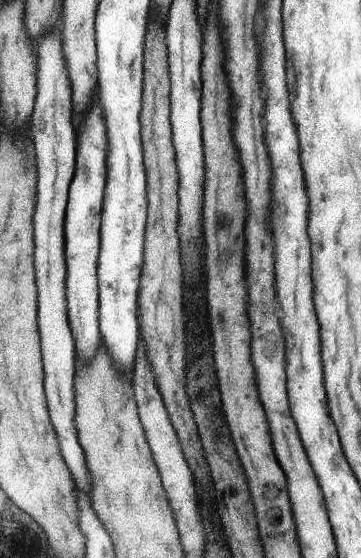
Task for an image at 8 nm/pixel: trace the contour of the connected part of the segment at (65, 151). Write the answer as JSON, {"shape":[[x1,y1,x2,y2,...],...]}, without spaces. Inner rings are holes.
{"shape":[[61,26,52,33,44,33,44,41,40,41,39,57,39,93,35,103,35,113,31,119,31,138,36,143,38,151,37,171,38,177,38,197,35,210,35,263,37,270,37,285,39,290,39,331,41,334,41,349,43,350,43,361,45,366,46,380,45,390,47,391,47,401,52,423,56,433,59,435,60,449,62,449,64,461,77,484,79,493,88,495,92,501,92,489,94,486,94,475,88,465,88,457,84,451,84,445,80,441,80,431,76,427,76,375,77,375,77,355,76,341,69,321,67,281,68,281,68,259,67,259,67,238,65,223,67,221,67,207,69,203,70,183,74,179,77,169,79,135,76,133,75,122,72,121,74,109,72,109,72,81,68,77,68,67,64,59,64,41,61,34]]}

